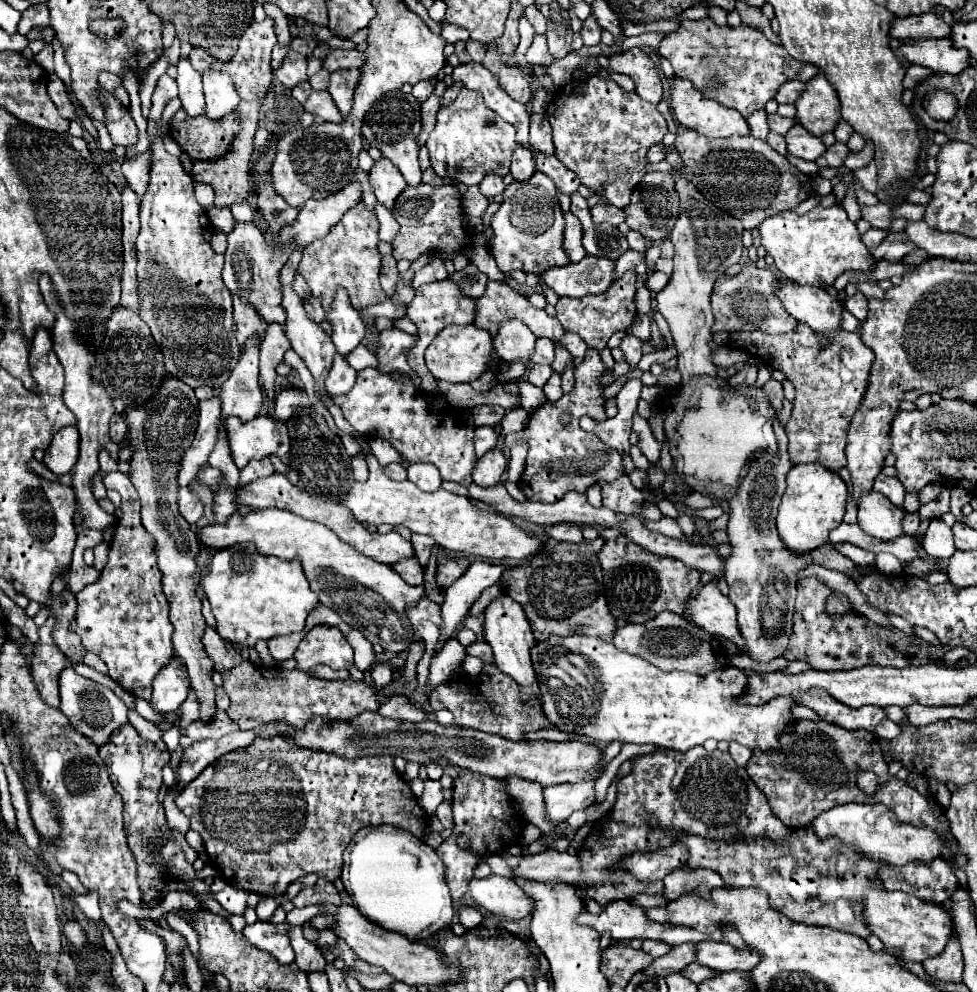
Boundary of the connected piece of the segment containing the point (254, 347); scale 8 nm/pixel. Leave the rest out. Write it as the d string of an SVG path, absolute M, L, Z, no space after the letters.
M249 338L229 380L221 386L223 418L239 416L243 422L255 418L263 408L263 388L259 386L259 346L261 338Z

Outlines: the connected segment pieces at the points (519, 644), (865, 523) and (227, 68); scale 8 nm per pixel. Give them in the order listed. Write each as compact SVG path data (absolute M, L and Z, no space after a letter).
M501 592L495 600L489 602L489 606L485 608L485 622L483 622L483 636L485 640L491 644L493 654L495 654L495 664L501 672L509 674L511 678L515 678L515 682L519 682L521 686L521 696L523 700L529 698L539 698L539 686L535 680L535 672L531 666L531 658L529 658L529 650L535 646L535 638L533 638L533 630L531 624L523 612L523 606L519 602L515 602L511 596L507 596L505 592Z
M879 492L863 494L859 502L859 526L881 540L895 540L903 534L903 514L903 508L891 506L891 502Z
M267 16L263 22L253 22L245 36L241 36L239 40L239 50L237 54L227 60L227 62L221 62L217 58L213 58L209 54L207 48L201 48L201 46L195 46L189 54L189 60L193 64L193 68L197 72L203 72L205 68L215 68L215 70L223 70L223 72L229 72L233 82L235 82L235 88L239 92L239 96L247 102L261 102L271 80L273 80L273 72L271 72L271 66L269 66L269 60L271 60L271 50L273 46L277 44L277 34L275 34L275 26L273 26L273 20Z

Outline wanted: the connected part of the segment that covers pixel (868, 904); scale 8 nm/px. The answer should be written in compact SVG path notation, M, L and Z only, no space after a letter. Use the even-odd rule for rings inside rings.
M867 888L863 898L863 918L865 926L885 944L889 954L901 956L901 960L923 962L925 958L937 956L951 934L951 916L939 904L923 902L905 892L887 892L881 888Z

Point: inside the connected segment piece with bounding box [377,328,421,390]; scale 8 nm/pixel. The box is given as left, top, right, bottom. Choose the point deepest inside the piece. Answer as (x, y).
(395, 344)

